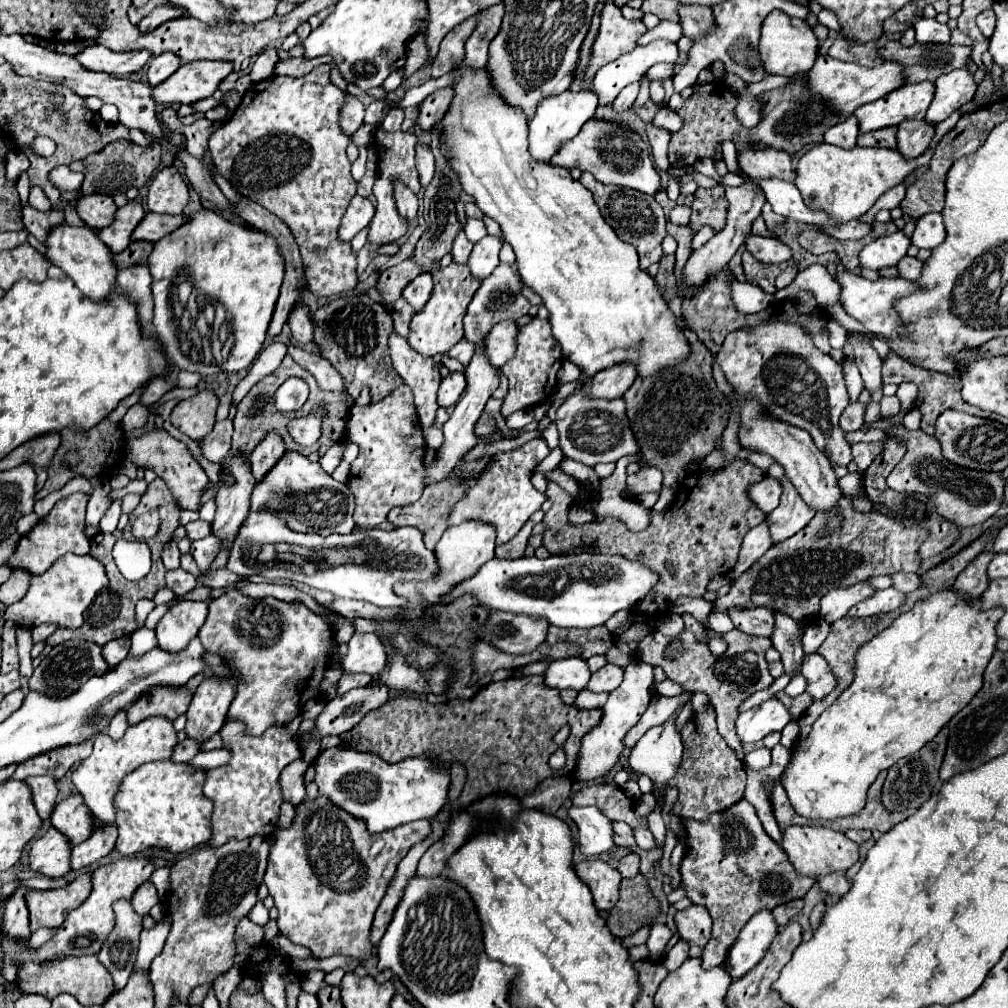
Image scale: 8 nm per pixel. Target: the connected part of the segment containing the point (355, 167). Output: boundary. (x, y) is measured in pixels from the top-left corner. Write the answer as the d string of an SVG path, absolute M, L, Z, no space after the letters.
M359 147L359 156L351 165L351 174L356 181L359 181L366 172L367 148Z

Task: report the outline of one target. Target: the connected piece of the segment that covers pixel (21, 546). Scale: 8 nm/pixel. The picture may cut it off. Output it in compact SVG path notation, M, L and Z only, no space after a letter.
M74 493L74 495L68 495L68 497L60 499L52 507L52 511L34 525L34 529L30 529L26 535L20 537L14 555L6 561L6 567L24 569L32 575L40 575L56 559L60 559L66 553L74 553L74 555L90 553L90 539L84 535L86 505L88 505L88 495L86 493Z

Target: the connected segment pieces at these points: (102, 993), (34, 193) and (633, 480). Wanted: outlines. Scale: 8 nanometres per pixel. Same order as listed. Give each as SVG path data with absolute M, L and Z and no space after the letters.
M2 941L2 951L8 957L20 959L20 991L26 993L38 993L48 999L54 999L60 993L70 993L74 995L82 1005L104 1005L104 1001L116 991L112 977L108 971L104 971L104 965L92 957L68 957L68 959L54 959L54 963L36 963L34 961L34 949L28 949L28 941L22 945L16 945L16 941Z
M32 187L30 189L30 197L28 197L28 203L32 203L32 207L40 209L40 211L46 211L46 209L52 209L48 197L44 195L44 191L40 187Z
M642 467L638 473L628 475L628 489L636 495L660 491L662 489L662 475L656 467Z

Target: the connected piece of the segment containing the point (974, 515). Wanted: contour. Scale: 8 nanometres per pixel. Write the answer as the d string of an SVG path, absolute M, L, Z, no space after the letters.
M894 425L892 429L888 429L884 433L884 437L880 441L852 445L852 459L856 461L860 471L866 471L870 467L874 453L882 453L888 439L896 439L906 445L906 455L892 469L892 473L888 477L888 487L894 491L920 493L920 495L928 497L936 505L938 515L952 521L956 527L970 527L970 525L984 523L1004 503L1004 479L1000 473L982 473L982 471L956 467L954 463L948 463L944 459L934 437L926 435L920 429L908 431L904 425Z

